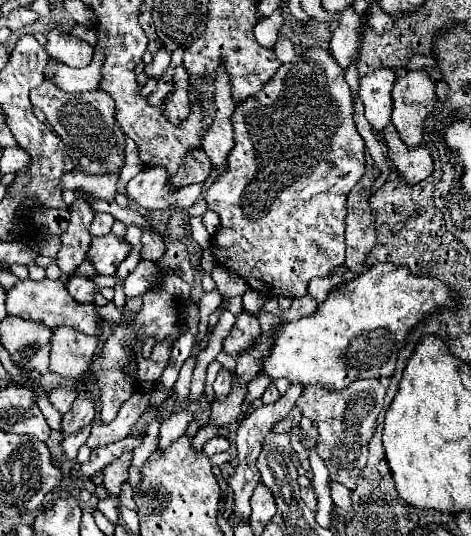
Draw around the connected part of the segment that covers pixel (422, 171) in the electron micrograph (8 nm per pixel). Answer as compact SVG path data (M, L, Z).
M389 123L383 129L383 141L389 149L387 157L391 159L391 163L399 171L399 175L403 179L407 179L407 183L411 183L411 185L421 183L423 179L427 179L433 173L433 157L431 157L429 147L425 147L425 145L419 145L419 147L405 145L399 139L393 123Z

